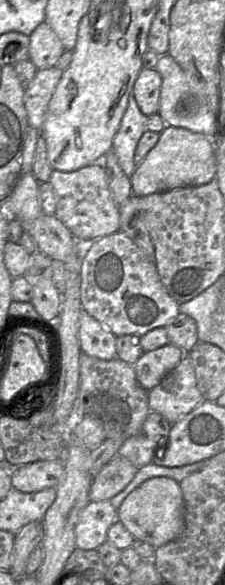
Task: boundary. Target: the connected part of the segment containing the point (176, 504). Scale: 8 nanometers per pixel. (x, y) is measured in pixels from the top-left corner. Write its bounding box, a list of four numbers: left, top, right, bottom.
[117,477,184,548]

